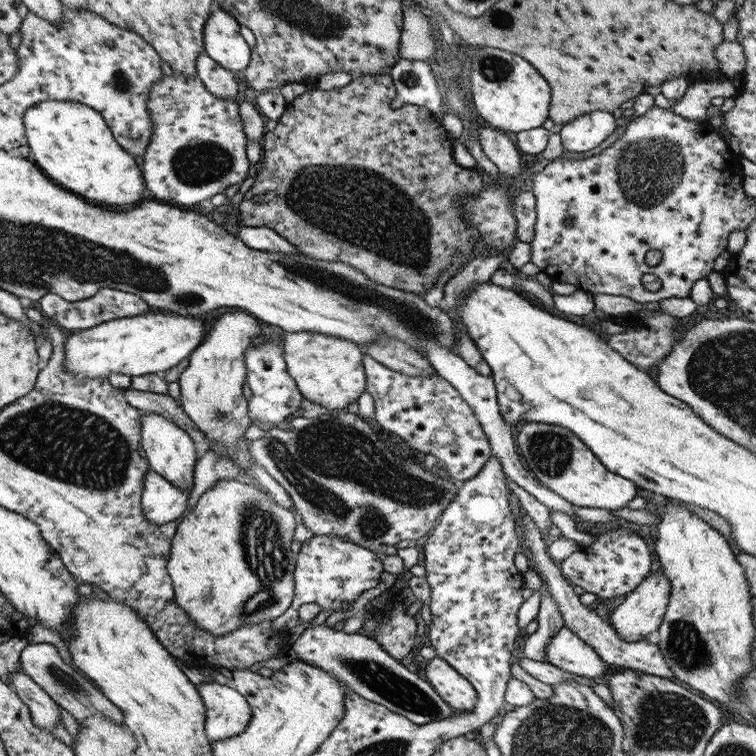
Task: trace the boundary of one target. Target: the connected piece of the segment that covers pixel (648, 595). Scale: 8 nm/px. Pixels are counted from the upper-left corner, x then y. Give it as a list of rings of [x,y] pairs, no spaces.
[[[659,571],[649,573],[625,599],[613,609],[608,616],[608,624],[614,628],[616,635],[625,642],[639,642],[644,638],[653,639],[656,628],[662,621],[666,604],[669,600],[670,584]]]

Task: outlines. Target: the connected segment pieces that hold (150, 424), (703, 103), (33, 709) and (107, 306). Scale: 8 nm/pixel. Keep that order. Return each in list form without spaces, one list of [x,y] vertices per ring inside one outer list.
[[[142,412],[140,430],[140,451],[142,456],[146,459],[149,469],[153,470],[155,474],[159,474],[166,483],[173,484],[173,486],[185,492],[193,490],[193,470],[197,459],[195,448],[191,438],[181,428],[177,428],[175,424],[171,424],[169,420],[163,419],[159,414]]]
[[[711,80],[688,83],[685,92],[670,105],[670,109],[687,120],[705,121],[709,100],[715,96],[733,97],[736,88],[731,80]]]
[[[21,671],[8,674],[9,687],[23,701],[31,713],[31,720],[36,727],[54,732],[53,725],[59,720],[59,707],[38,685]]]
[[[100,288],[93,296],[72,303],[66,303],[56,294],[44,294],[35,306],[42,316],[50,318],[54,324],[62,326],[67,332],[91,328],[108,320],[139,316],[151,310],[150,306],[145,304],[139,296],[114,288]]]

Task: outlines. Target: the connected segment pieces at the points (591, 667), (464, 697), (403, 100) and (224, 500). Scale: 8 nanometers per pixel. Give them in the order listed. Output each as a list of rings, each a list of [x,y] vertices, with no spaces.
[[[561,627],[545,645],[544,658],[547,663],[565,672],[599,681],[608,680],[609,664],[585,644],[574,632]]]
[[[433,657],[426,661],[423,672],[428,684],[455,712],[469,712],[476,701],[476,691],[444,660]]]
[[[421,60],[396,62],[387,71],[396,90],[396,104],[412,104],[439,113],[443,93],[435,79],[436,70],[436,65]]]
[[[219,480],[207,492],[200,494],[197,502],[192,506],[191,512],[176,525],[175,534],[170,543],[170,554],[166,562],[166,571],[172,582],[173,600],[187,613],[187,616],[196,624],[196,627],[210,632],[215,636],[231,632],[242,624],[255,624],[260,620],[273,620],[289,606],[294,593],[294,566],[296,555],[291,553],[291,536],[293,528],[298,523],[297,514],[291,513],[287,508],[278,505],[263,488],[241,484],[236,480]]]

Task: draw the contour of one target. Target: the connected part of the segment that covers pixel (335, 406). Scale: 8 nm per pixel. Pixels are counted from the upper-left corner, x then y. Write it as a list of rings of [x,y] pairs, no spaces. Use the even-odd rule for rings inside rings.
[[[307,331],[282,333],[282,357],[286,364],[287,374],[295,381],[297,390],[303,398],[319,404],[319,407],[326,410],[344,412],[347,404],[356,401],[359,394],[364,391],[365,375],[362,355],[363,352],[358,344],[350,340]]]

